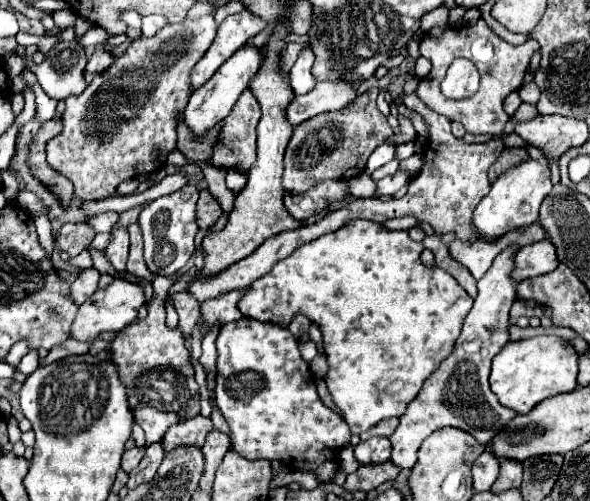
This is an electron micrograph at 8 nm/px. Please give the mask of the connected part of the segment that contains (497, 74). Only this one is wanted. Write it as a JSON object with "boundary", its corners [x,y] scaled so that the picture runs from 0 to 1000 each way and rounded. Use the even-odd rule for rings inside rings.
{"boundary":[[[817,36],[807,48],[800,48],[800,52],[732,56],[712,80],[712,108],[732,124],[732,140],[729,140],[725,156],[712,160],[712,168],[708,168],[702,188],[725,216],[739,220],[742,228],[753,228],[763,240],[783,244],[793,267],[851,267],[854,263],[854,248],[864,236],[854,224],[851,204],[854,204],[854,196],[864,184],[871,184],[881,172],[885,152],[888,152],[888,144],[892,144],[892,136],[898,128],[898,116],[914,96],[915,92],[908,80],[895,80],[895,84],[888,84],[881,92],[861,88]],[[780,112],[800,122],[810,144],[814,144],[817,180],[810,180],[800,196],[790,196],[790,200],[759,200],[746,184],[746,164],[749,164],[759,132],[766,128],[766,120],[780,116]]]}

